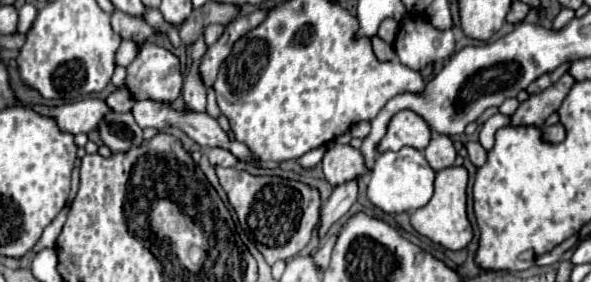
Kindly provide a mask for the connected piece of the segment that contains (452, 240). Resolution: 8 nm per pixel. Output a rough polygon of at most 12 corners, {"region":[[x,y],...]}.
{"region":[[464,166],[436,172],[432,200],[410,214],[422,236],[466,248]]}

